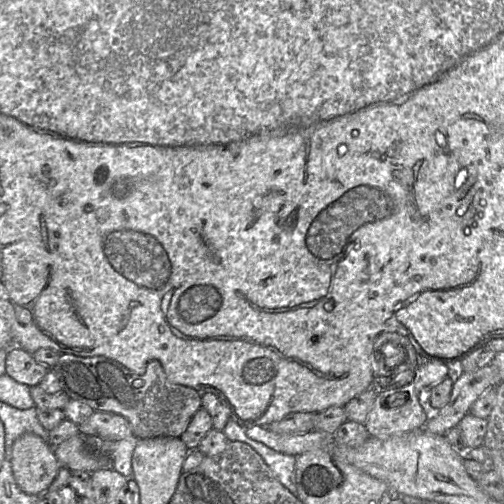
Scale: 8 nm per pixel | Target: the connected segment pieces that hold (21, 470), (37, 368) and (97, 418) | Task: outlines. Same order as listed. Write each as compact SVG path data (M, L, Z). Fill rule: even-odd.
M31 432L22 434L14 441L11 465L20 489L27 494L40 496L47 492L61 468L54 448Z
M13 346L6 357L6 374L15 381L30 387L38 385L48 372L49 367L37 362L26 350Z
M94 411L78 426L81 435L99 437L103 440L116 442L133 436L129 422L111 412Z

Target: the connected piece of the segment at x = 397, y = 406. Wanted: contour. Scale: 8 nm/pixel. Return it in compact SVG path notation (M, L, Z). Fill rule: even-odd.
M396 332L381 333L372 350L373 382L371 389L377 394L374 405L363 424L370 436L388 438L425 428L427 414L419 402L419 394L425 387L432 387L448 376L454 376L452 366L439 361L423 359L421 366L418 351L411 341ZM418 373L414 378L414 374Z

